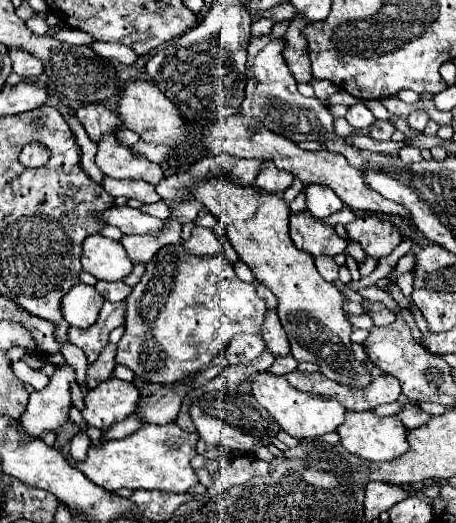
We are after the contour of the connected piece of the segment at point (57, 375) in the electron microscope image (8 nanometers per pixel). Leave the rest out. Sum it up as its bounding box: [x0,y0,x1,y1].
[20,362,76,436]

